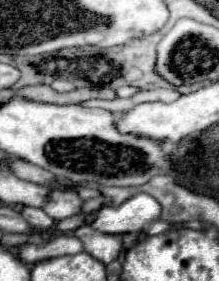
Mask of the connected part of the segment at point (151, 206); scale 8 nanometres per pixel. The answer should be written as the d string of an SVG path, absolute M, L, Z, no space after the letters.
M137 193L121 205L103 205L91 223L93 229L107 235L139 233L161 217L161 205L147 193Z

